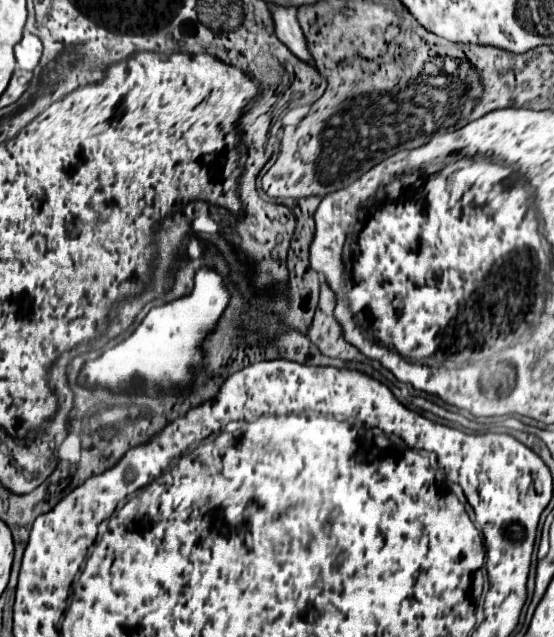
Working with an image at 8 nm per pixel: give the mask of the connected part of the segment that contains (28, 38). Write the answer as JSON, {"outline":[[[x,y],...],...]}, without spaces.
{"outline":[[[24,32],[24,38],[16,46],[18,68],[34,70],[38,66],[40,58],[42,58],[42,42],[38,40],[38,36],[34,36],[30,32]]]}

